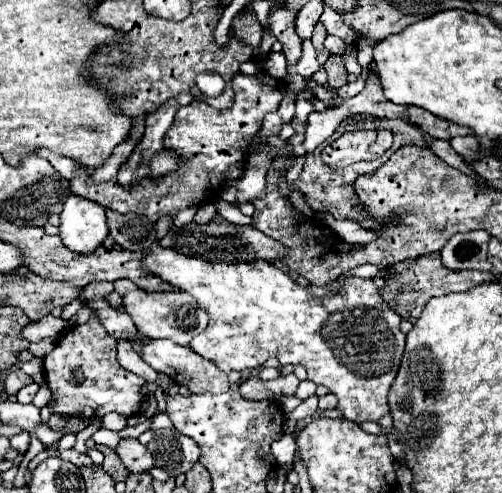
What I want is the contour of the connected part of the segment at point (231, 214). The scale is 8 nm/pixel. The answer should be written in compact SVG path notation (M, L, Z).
M222 199L215 202L215 207L220 215L233 224L252 225L253 218L241 213L238 207L232 206Z

